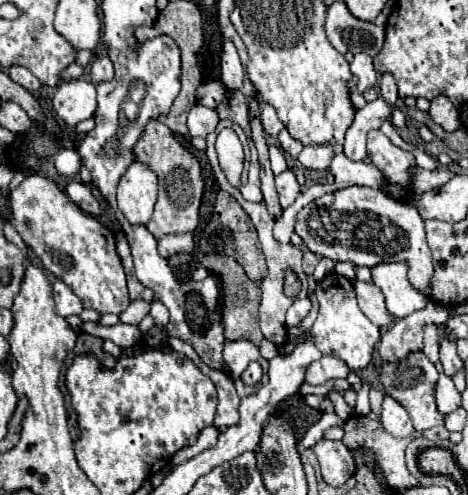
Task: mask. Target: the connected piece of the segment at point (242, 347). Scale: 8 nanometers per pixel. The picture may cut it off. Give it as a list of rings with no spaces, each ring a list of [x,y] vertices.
[[[239,339],[239,341],[225,341],[225,347],[223,347],[223,359],[225,359],[225,365],[229,369],[229,375],[235,383],[235,389],[237,389],[237,395],[239,397],[247,397],[247,395],[253,395],[261,385],[265,385],[265,377],[261,379],[259,385],[245,385],[241,381],[241,373],[247,369],[247,365],[251,361],[257,361],[261,363],[263,367],[263,373],[267,371],[267,361],[261,357],[257,345],[253,345],[251,341],[245,341],[245,339]]]

